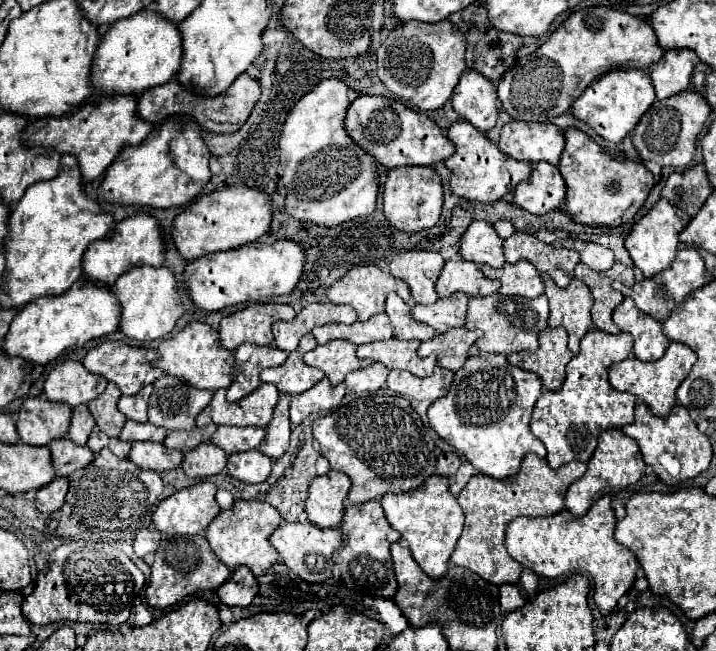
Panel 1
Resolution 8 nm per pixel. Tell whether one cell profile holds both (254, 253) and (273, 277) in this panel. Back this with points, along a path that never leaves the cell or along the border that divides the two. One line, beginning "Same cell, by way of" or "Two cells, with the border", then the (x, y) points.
Same cell, by way of (271, 261)

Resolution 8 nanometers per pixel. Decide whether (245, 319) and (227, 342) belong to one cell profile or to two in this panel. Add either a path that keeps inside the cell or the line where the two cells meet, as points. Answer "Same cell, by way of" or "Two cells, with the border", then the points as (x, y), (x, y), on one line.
Same cell, by way of (231, 325)

